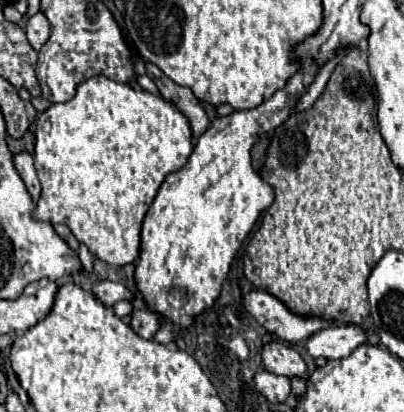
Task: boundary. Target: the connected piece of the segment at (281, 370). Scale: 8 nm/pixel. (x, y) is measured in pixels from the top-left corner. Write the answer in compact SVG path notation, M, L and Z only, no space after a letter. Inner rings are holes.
M278 341L264 345L262 363L264 363L264 369L274 375L284 375L290 379L300 377L302 381L308 381L308 377L310 377L310 371L306 367L302 355L296 349L290 349Z

